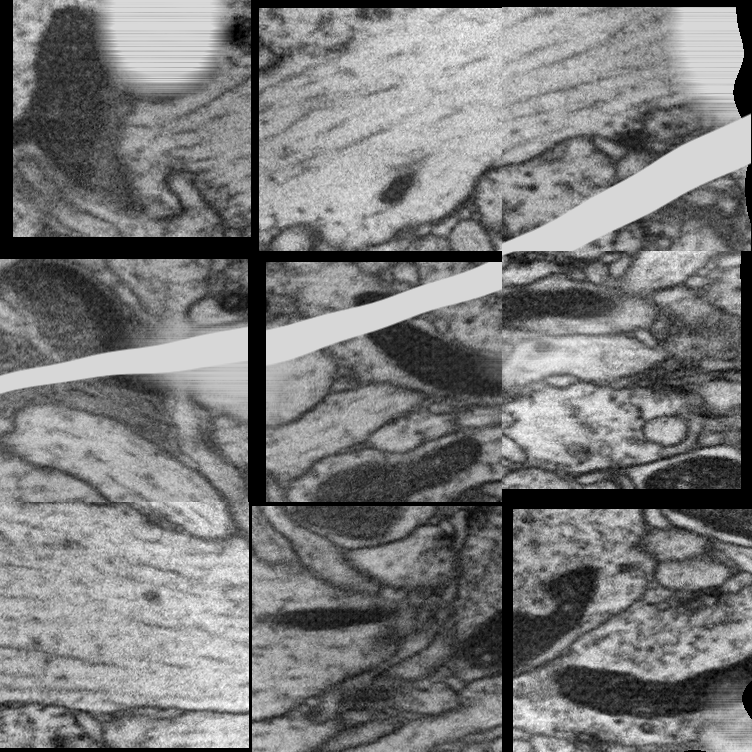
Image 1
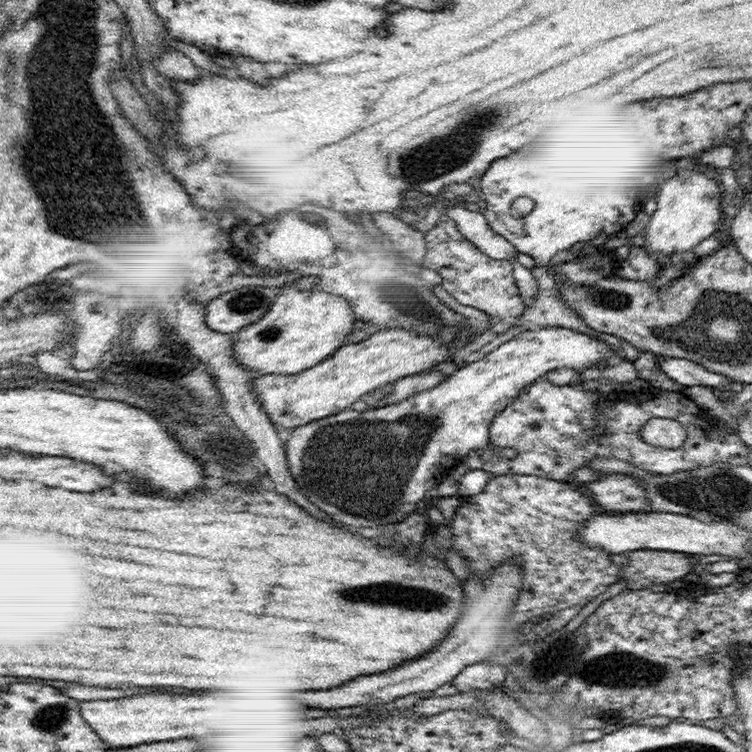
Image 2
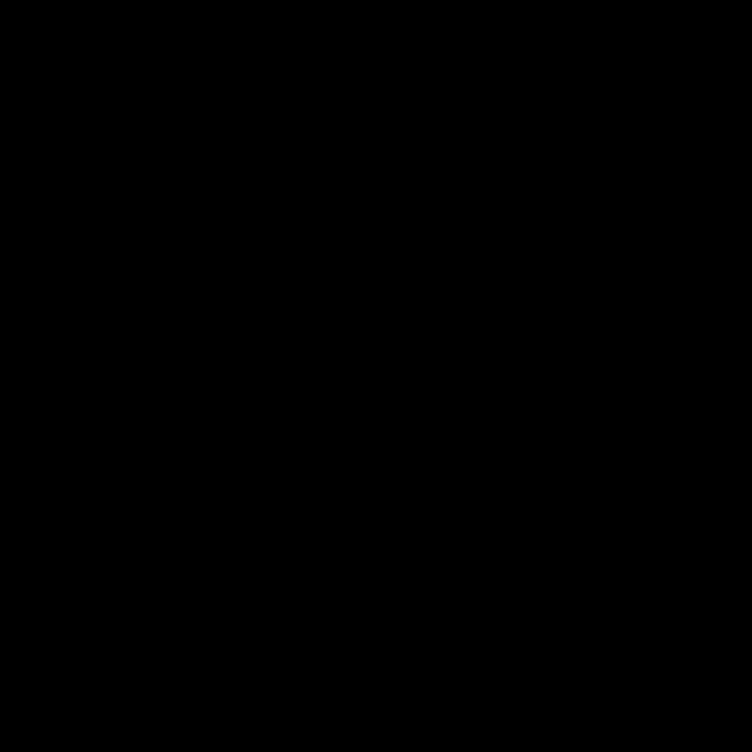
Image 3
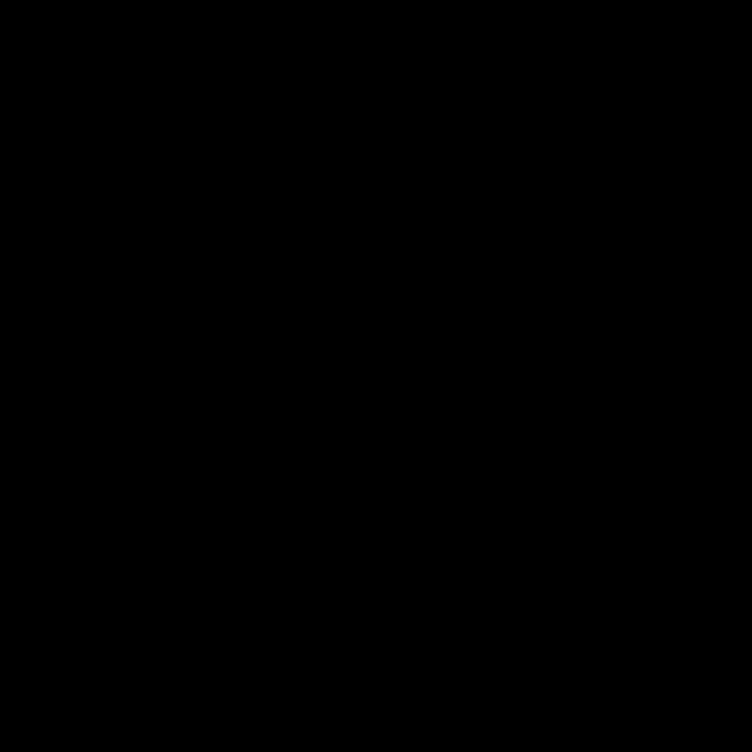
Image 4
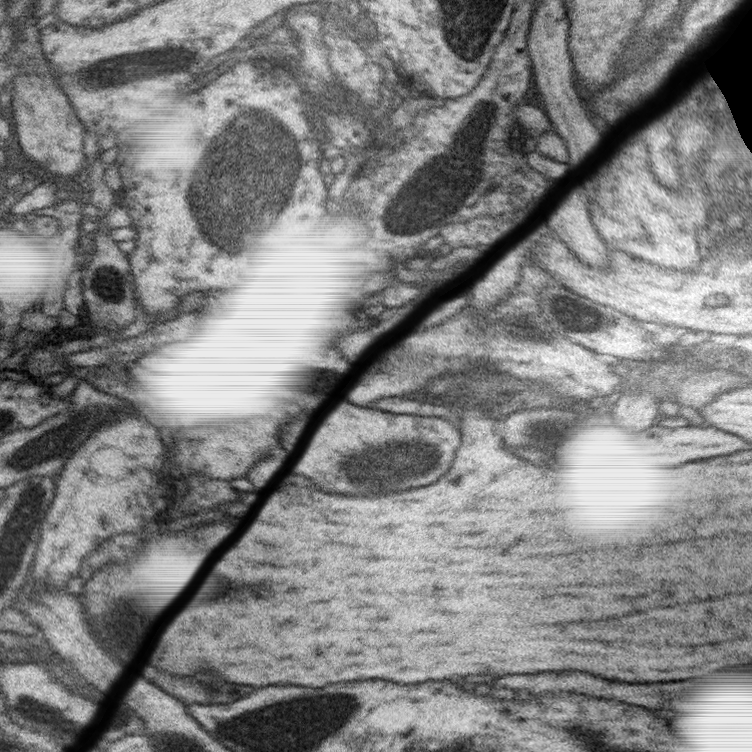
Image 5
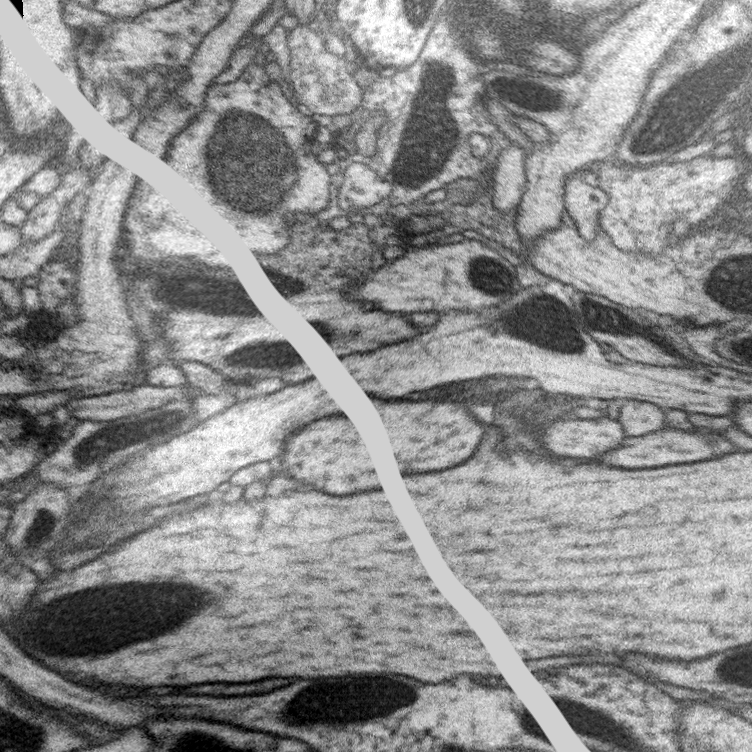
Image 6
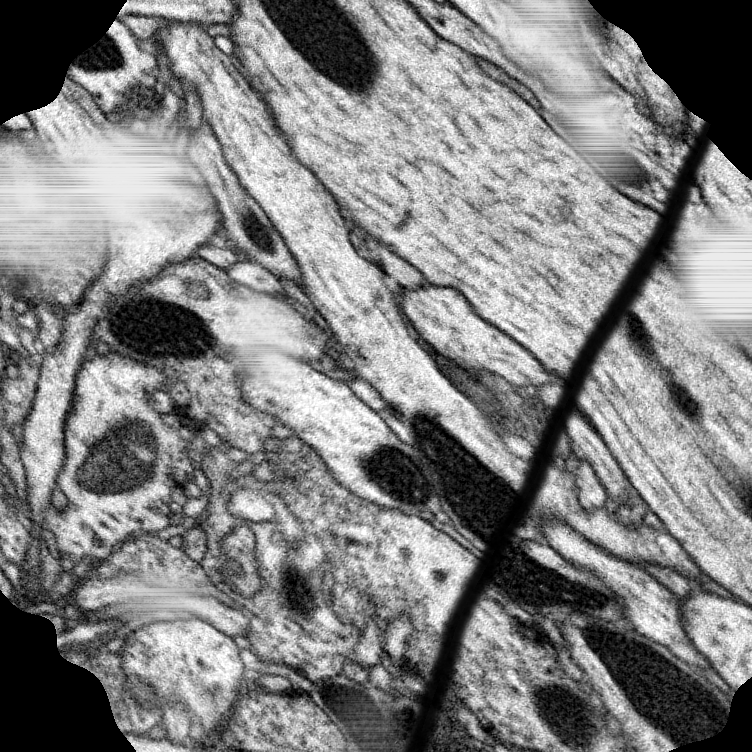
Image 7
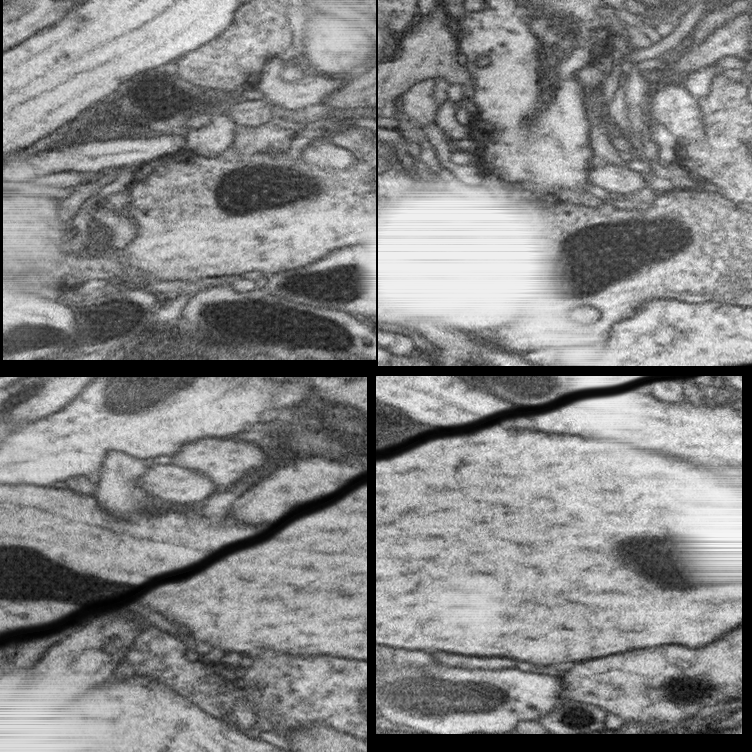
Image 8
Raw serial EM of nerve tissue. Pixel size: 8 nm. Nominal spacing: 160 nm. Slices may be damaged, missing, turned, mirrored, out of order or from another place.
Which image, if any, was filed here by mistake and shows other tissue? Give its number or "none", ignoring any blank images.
none

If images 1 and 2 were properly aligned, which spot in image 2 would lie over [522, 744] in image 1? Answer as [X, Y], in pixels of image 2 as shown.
[534, 730]

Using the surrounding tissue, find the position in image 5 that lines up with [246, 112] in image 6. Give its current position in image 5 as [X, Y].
[258, 97]

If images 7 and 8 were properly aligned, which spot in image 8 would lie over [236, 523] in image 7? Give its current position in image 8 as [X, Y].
[402, 174]

